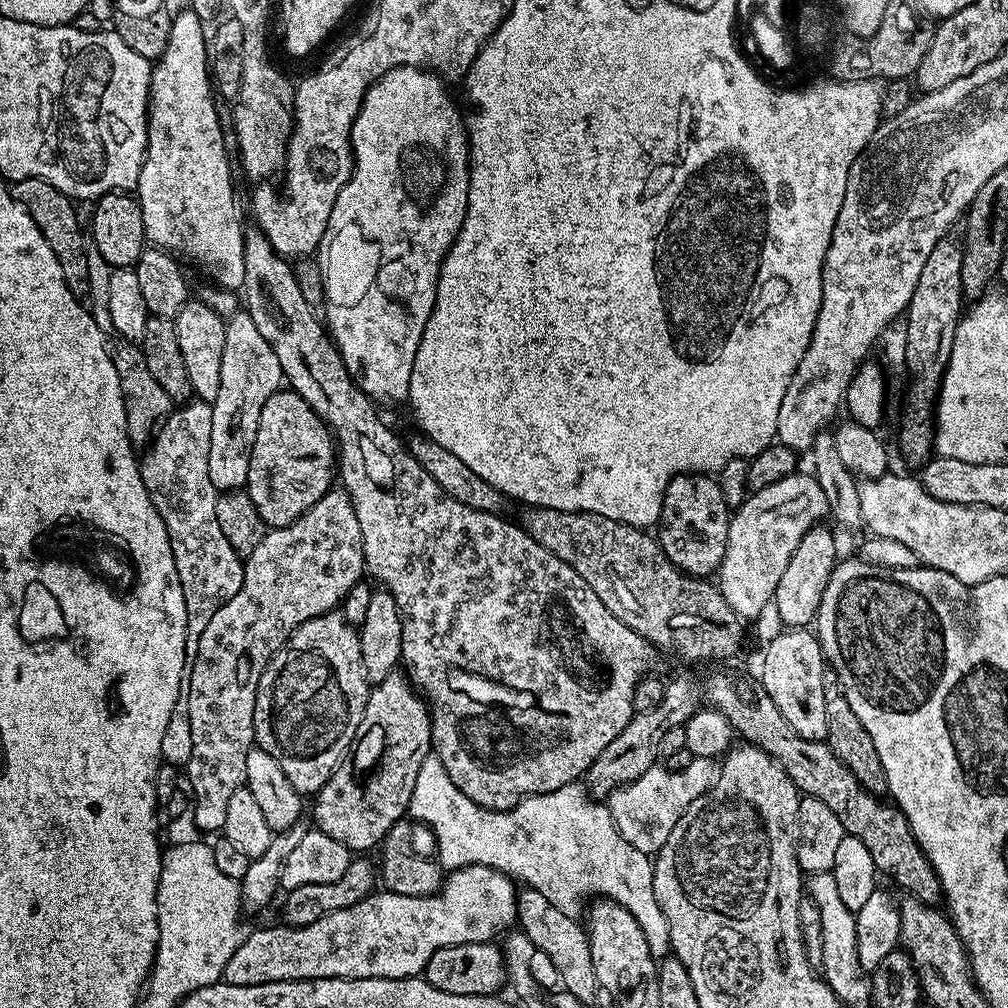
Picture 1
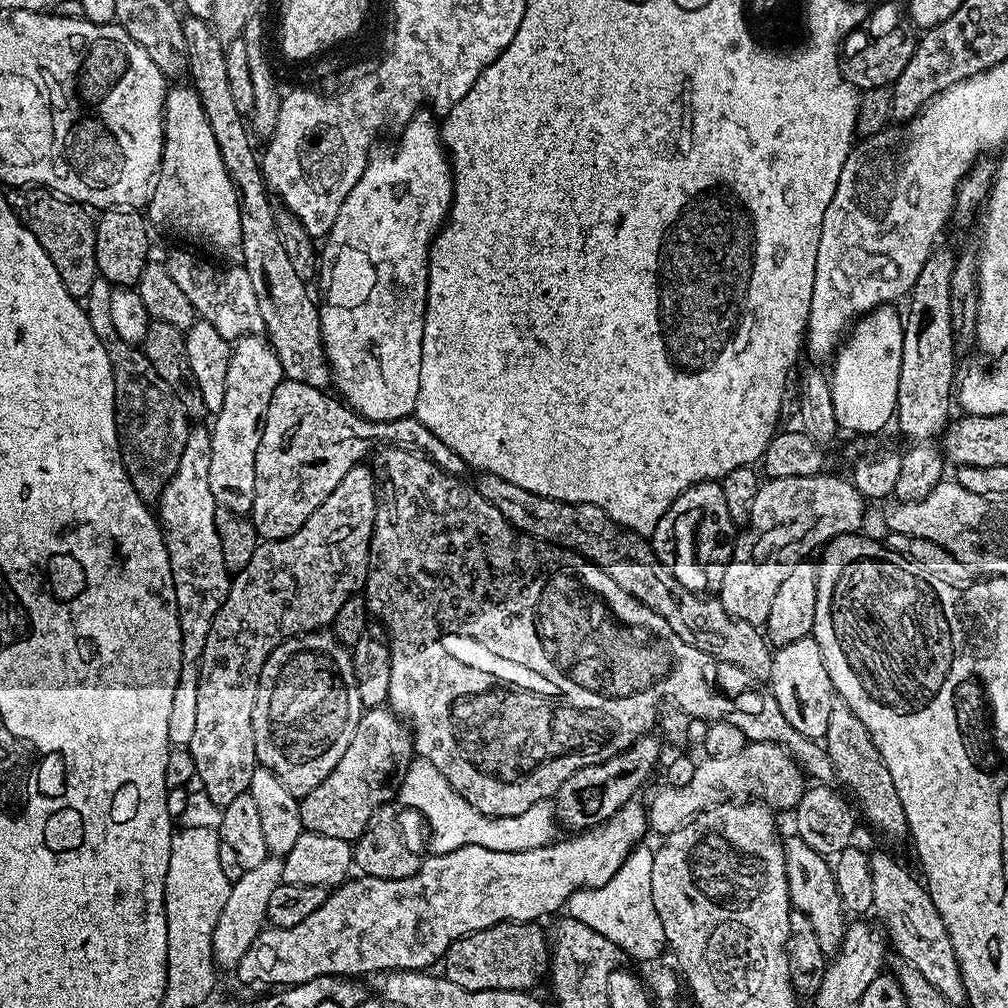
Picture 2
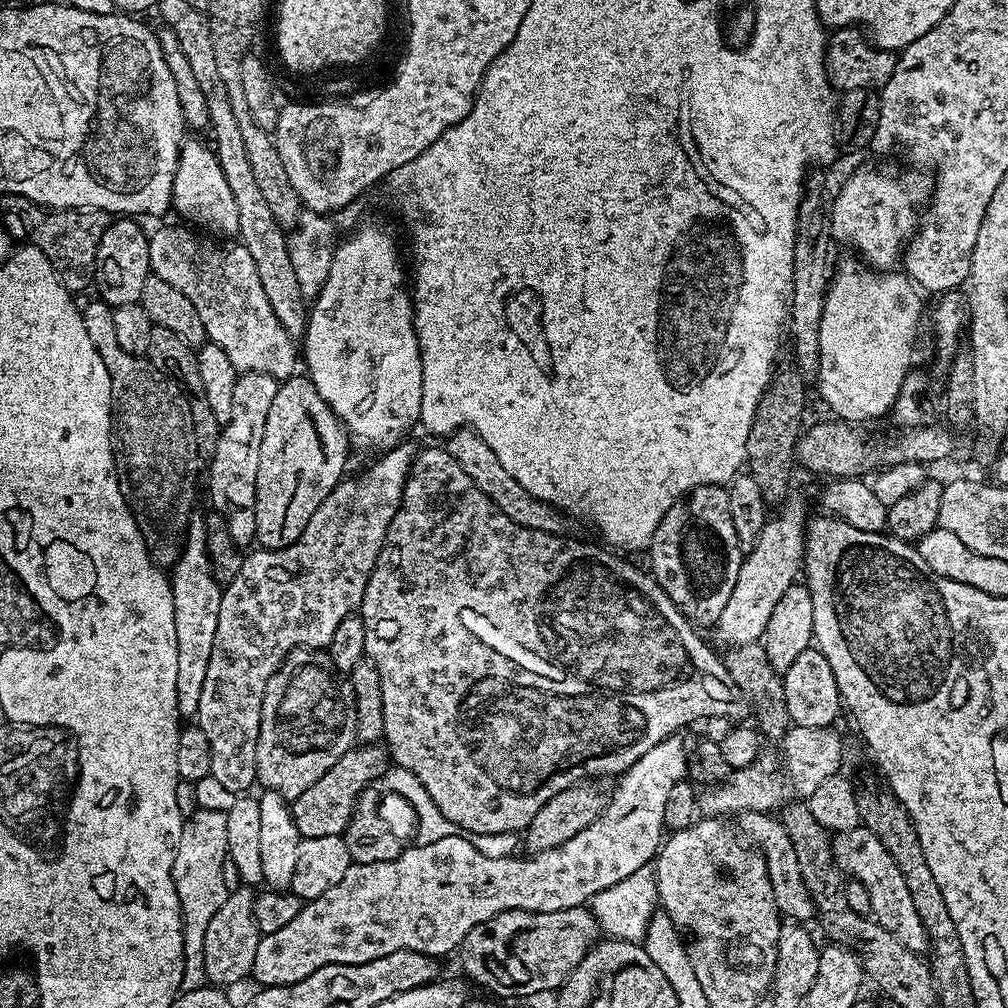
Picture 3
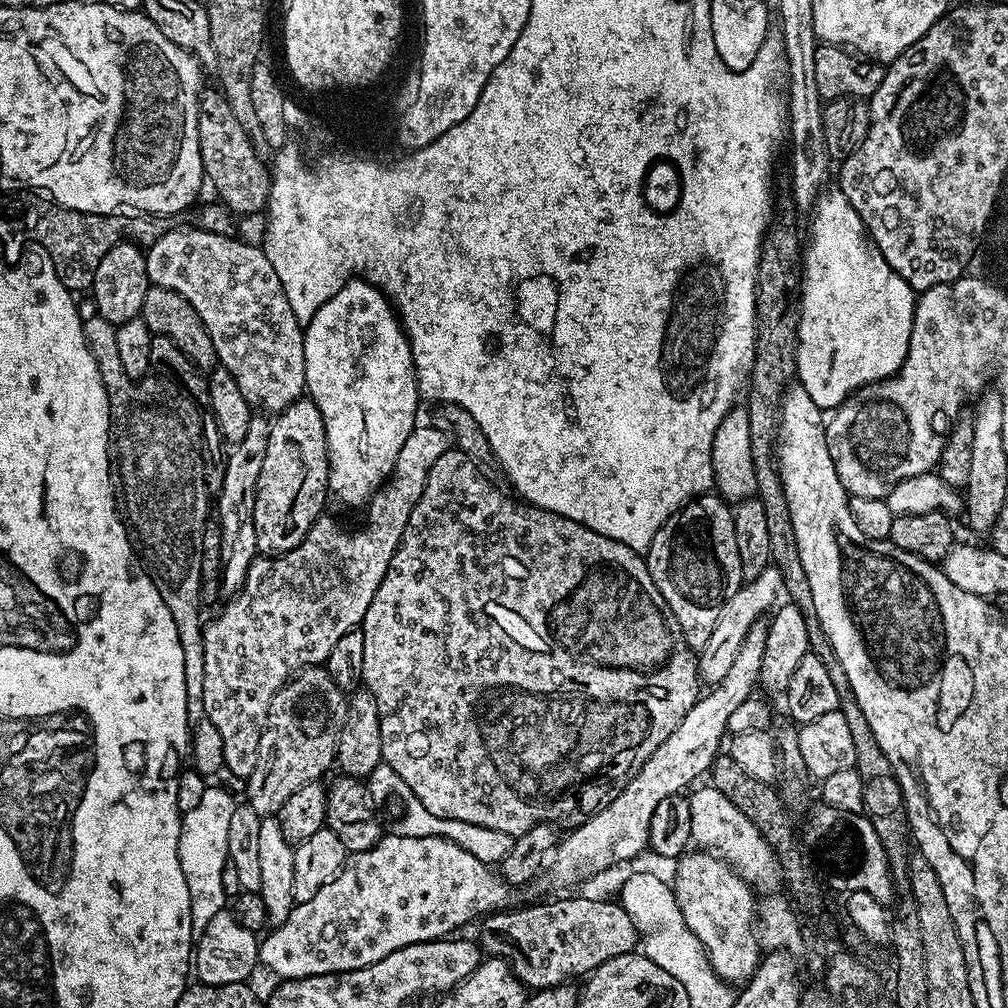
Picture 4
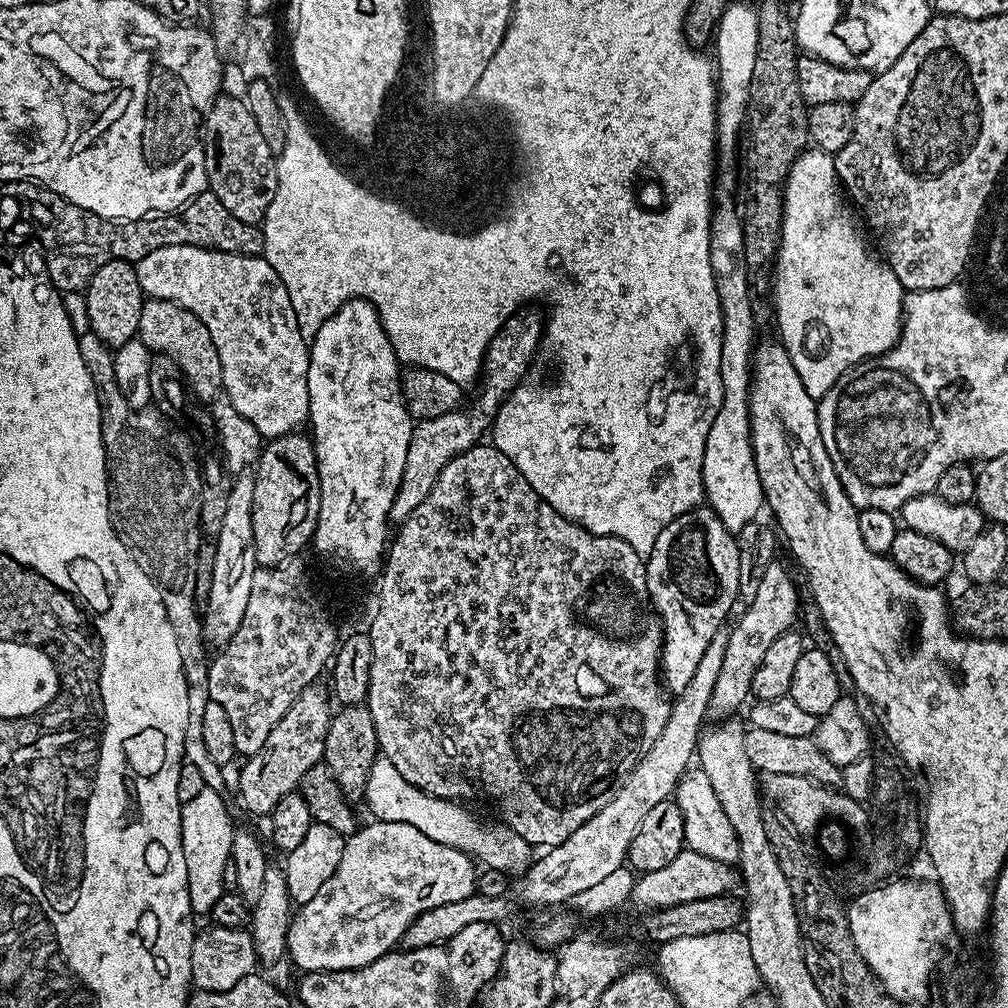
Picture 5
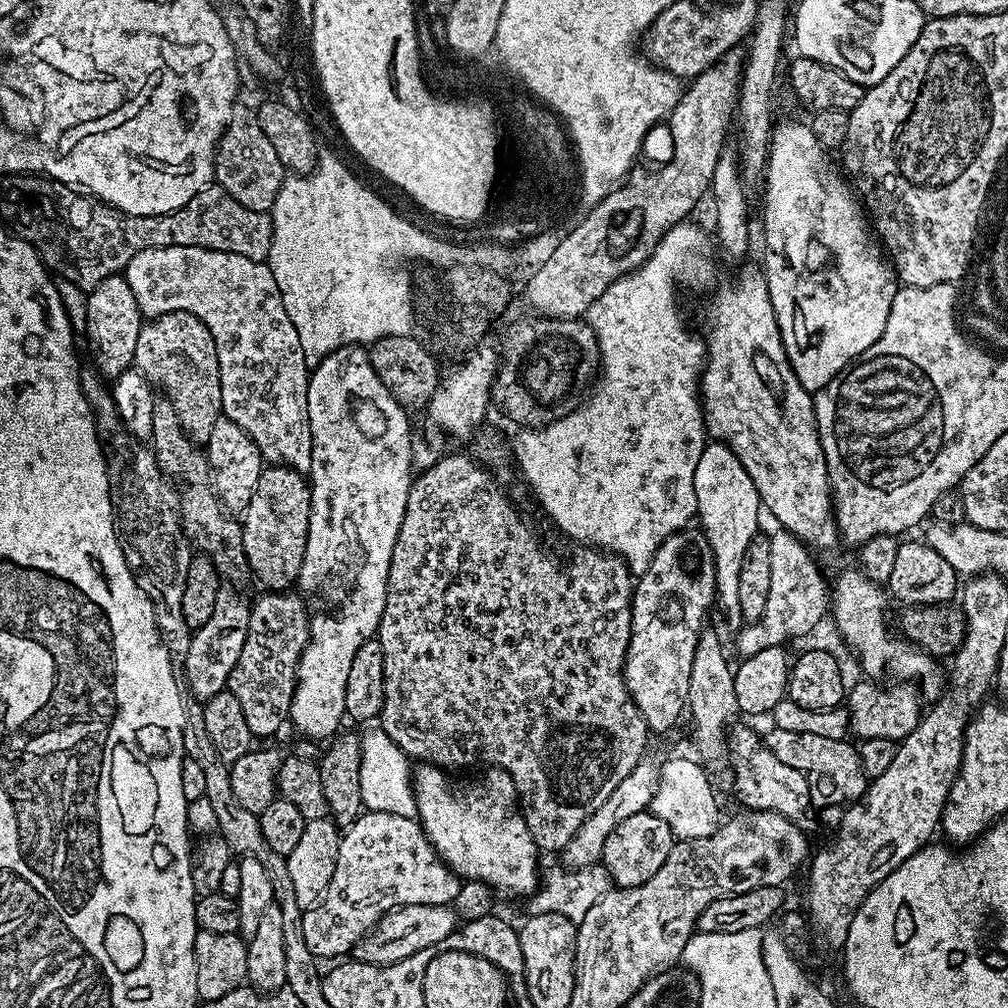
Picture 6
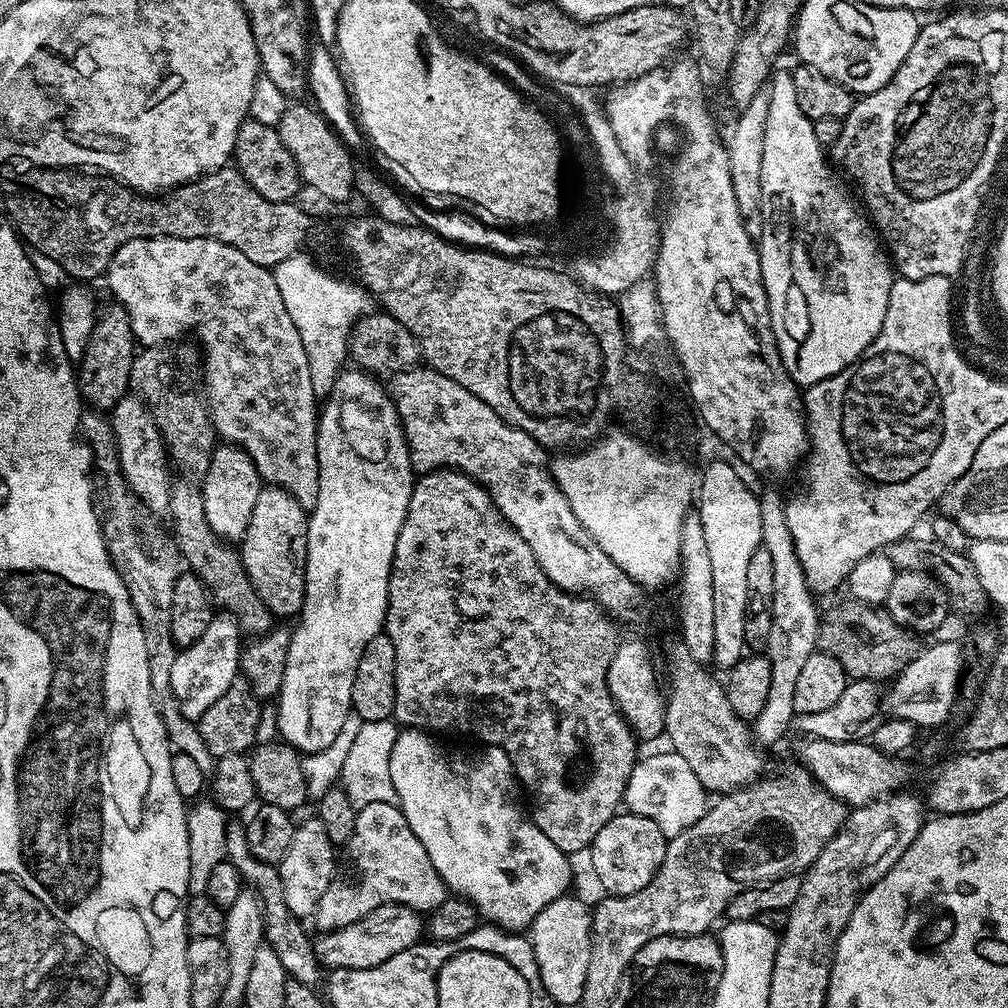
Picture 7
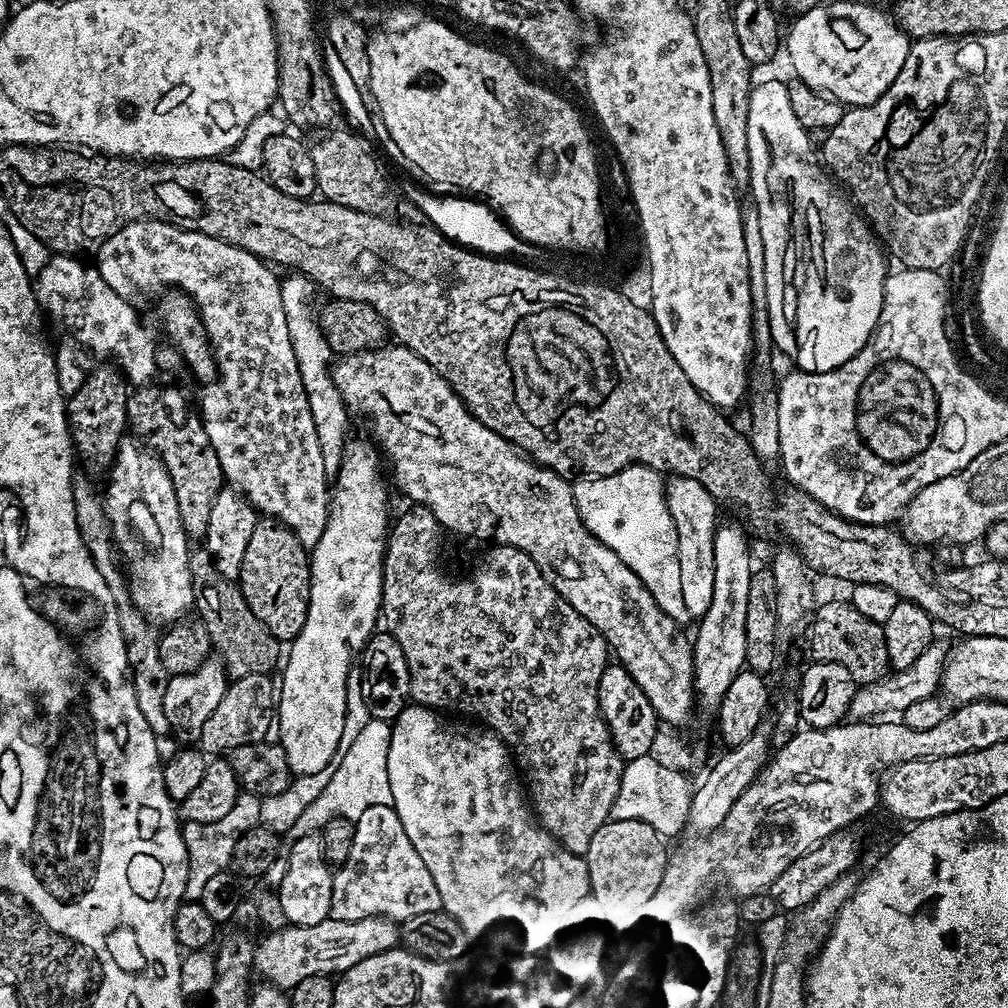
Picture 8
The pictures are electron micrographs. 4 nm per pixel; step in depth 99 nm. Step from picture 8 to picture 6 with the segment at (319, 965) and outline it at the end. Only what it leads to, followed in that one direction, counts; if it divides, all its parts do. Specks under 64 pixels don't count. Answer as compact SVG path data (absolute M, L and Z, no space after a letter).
M402 904L391 912L384 913L372 931L359 940L354 949L355 959L362 964L393 964L418 954L430 946L440 946L441 942L458 928L456 909L446 904Z

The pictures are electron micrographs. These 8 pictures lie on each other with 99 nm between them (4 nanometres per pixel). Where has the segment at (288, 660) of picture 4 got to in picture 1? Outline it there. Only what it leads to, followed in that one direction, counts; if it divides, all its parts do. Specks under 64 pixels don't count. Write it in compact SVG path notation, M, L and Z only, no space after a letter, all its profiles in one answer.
M328 491L290 526L273 528L264 535L254 554L244 560L244 577L238 594L234 594L234 598L230 598L230 602L223 604L218 614L210 618L206 630L202 630L198 638L198 654L192 656L194 666L190 670L190 686L186 689L190 738L194 742L186 765L186 784L188 780L192 787L190 800L194 807L190 817L204 832L219 833L223 829L230 797L234 790L245 787L246 754L250 754L256 738L256 691L266 666L303 624L339 609L348 591L361 583L363 576L360 575L365 575L364 543L358 514L354 512L347 491L336 491Z

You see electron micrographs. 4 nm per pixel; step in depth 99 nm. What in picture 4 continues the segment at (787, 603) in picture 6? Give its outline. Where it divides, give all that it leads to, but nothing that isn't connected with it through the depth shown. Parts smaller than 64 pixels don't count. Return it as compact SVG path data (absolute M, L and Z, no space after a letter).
M756 620L754 626L750 626L750 634L746 634L746 642L742 642L742 650L738 650L738 658L734 666L730 666L726 678L701 695L686 718L682 718L674 734L670 734L670 738L666 738L666 742L662 742L662 746L650 754L632 781L620 791L618 798L589 816L583 824L575 825L571 829L573 832L557 843L551 864L552 876L558 883L576 884L583 876L600 872L610 867L615 860L632 860L640 851L648 848L650 818L654 810L658 810L658 802L667 796L683 793L687 784L695 785L695 780L711 769L716 757L721 755L730 714L757 691L767 633L768 620Z

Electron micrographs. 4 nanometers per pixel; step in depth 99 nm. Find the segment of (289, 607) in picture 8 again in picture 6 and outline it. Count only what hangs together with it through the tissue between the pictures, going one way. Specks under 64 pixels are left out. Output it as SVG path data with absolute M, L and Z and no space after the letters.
M283 466L265 467L263 474L254 486L254 495L250 497L250 506L242 513L242 546L246 550L248 571L261 584L264 590L288 590L300 579L302 562L306 554L306 538L310 526L310 506L312 489L309 481L301 473Z

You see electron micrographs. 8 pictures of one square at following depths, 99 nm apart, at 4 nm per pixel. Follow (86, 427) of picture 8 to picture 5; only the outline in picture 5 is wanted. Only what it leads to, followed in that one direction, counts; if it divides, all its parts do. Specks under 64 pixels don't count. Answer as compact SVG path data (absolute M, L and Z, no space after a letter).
M126 260L106 262L106 266L102 266L98 270L98 274L94 274L94 278L90 278L87 289L82 296L84 308L89 314L90 331L98 334L98 338L102 338L102 342L113 350L122 347L126 342L137 339L140 330L138 318L142 318L142 306L146 299L146 292L142 287L142 280L140 284L139 274L132 268L135 267Z

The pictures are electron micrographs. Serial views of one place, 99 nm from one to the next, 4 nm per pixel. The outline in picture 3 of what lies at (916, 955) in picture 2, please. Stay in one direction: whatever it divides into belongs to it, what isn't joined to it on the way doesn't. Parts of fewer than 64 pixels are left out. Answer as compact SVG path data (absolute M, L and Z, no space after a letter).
M873 832L868 833L868 836L872 836L872 844L864 844L864 848L860 848L860 860L856 860L856 868L852 868L852 864L844 864L840 856L834 859L835 864L845 877L866 887L866 892L870 895L871 915L876 923L890 930L890 934L894 934L894 938L898 938L898 942L902 942L902 946L906 946L912 952L927 953L930 941L926 934L926 926L922 926L922 918L918 918L918 909L914 907L910 898L910 886L906 886L902 870L895 865L894 858L887 853L886 846L882 845L878 836Z

